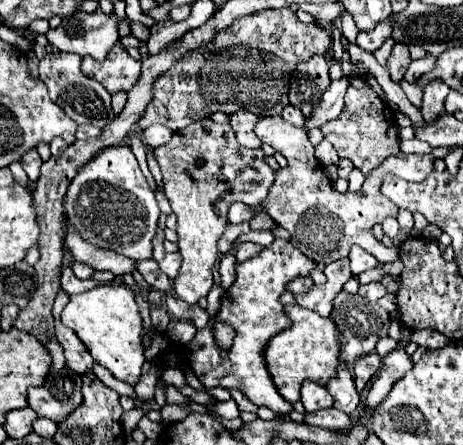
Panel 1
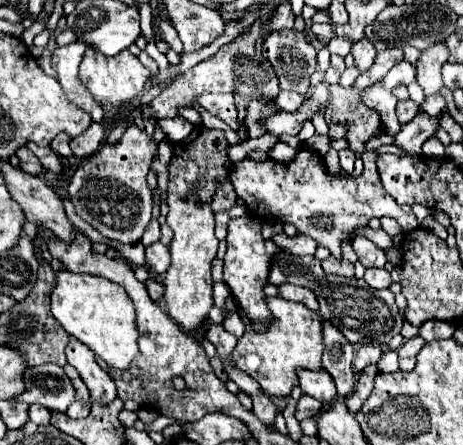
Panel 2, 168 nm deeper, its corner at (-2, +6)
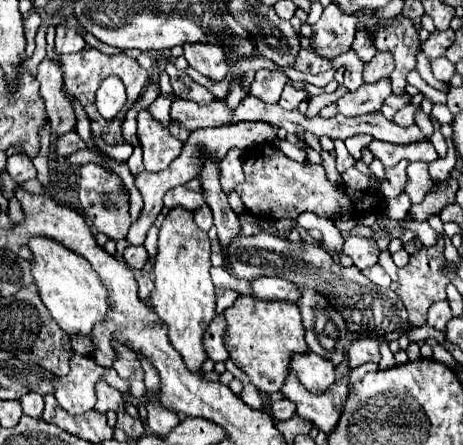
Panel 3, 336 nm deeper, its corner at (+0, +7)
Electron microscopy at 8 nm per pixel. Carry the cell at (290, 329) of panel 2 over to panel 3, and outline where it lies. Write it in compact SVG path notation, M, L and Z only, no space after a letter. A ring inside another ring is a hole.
M239 295L233 307L225 309L223 315L229 323L225 347L233 363L249 375L261 393L277 393L289 375L291 357L295 353L309 353L299 307L289 301L261 301L253 295Z

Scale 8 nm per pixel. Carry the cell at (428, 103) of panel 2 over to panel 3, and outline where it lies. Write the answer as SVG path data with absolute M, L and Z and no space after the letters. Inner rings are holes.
M407 105L407 107L403 107L403 109L393 117L393 121L395 121L397 125L401 125L401 127L415 125L415 113L417 113L417 111L421 111L421 105Z

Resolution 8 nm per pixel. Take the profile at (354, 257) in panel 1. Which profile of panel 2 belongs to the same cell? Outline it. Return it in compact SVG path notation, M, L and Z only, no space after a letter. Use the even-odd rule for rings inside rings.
M355 236L355 238L351 240L351 246L353 246L359 262L361 262L365 268L371 268L371 266L383 268L383 266L385 266L385 262L387 262L385 252L383 252L381 248L377 248L371 240L367 240L367 238L363 238L363 236L359 236L359 238Z

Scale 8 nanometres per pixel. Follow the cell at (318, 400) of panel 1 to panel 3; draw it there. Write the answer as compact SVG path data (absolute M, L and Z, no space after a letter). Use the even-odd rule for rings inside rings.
M315 353L295 355L291 359L291 371L311 393L325 393L325 389L329 389L335 383L333 365Z

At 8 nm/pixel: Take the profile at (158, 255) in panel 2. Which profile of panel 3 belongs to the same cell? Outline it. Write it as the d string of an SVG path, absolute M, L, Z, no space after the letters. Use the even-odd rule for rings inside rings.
M129 245L123 253L123 259L131 269L143 269L145 263L149 261L149 253L145 245Z

